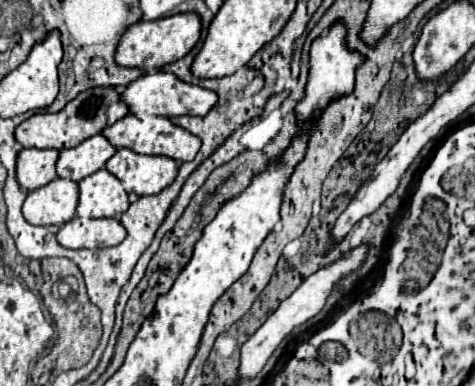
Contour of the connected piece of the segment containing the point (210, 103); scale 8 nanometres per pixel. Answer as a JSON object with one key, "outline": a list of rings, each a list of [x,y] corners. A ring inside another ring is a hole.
{"outline":[[[150,72],[140,76],[138,80],[134,80],[122,94],[122,100],[130,106],[130,112],[138,118],[146,118],[146,116],[182,116],[182,114],[190,114],[190,116],[206,116],[218,102],[218,96],[212,90],[200,88],[196,84],[188,84],[182,82],[176,74],[172,72]]]}

